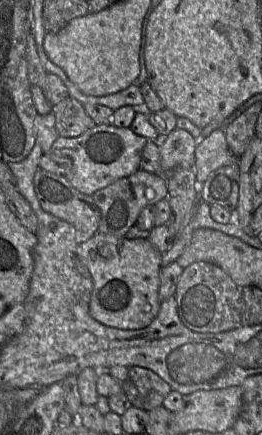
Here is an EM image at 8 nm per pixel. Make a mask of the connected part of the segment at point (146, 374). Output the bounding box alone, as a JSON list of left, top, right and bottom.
[122,366,171,412]

